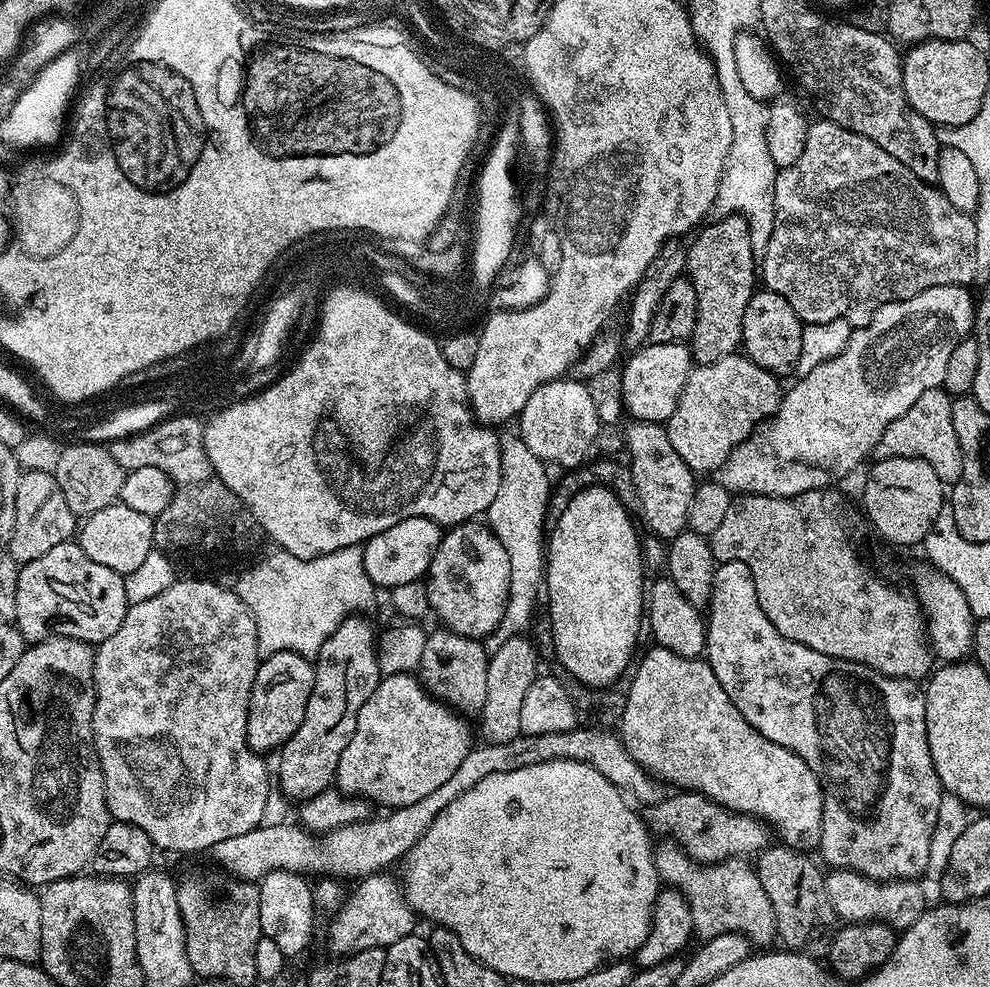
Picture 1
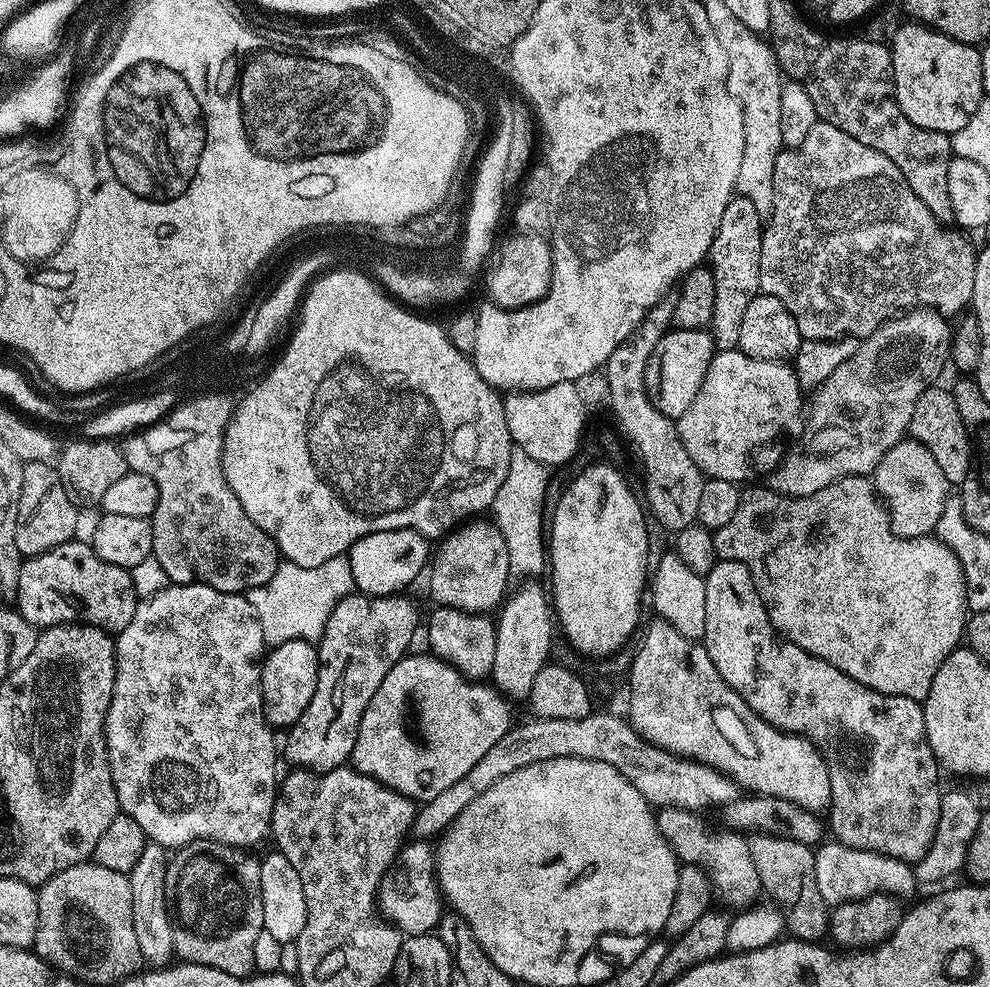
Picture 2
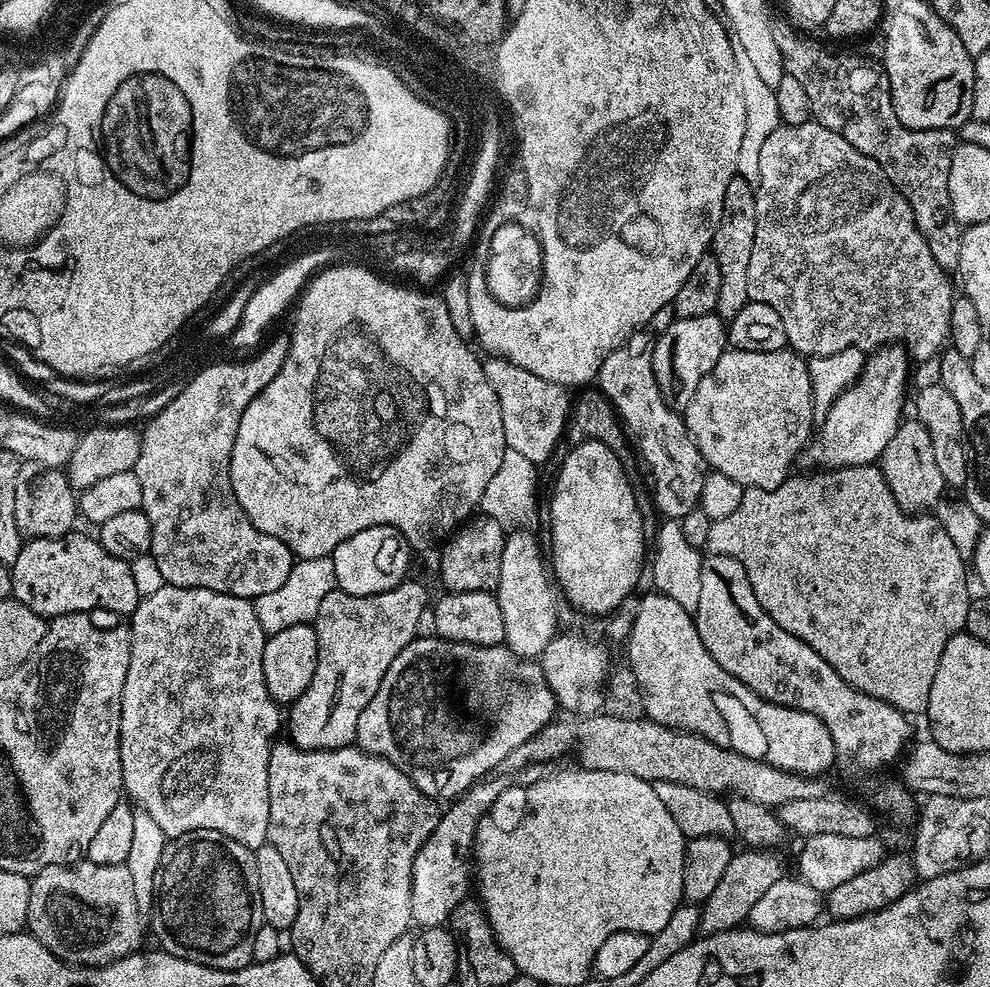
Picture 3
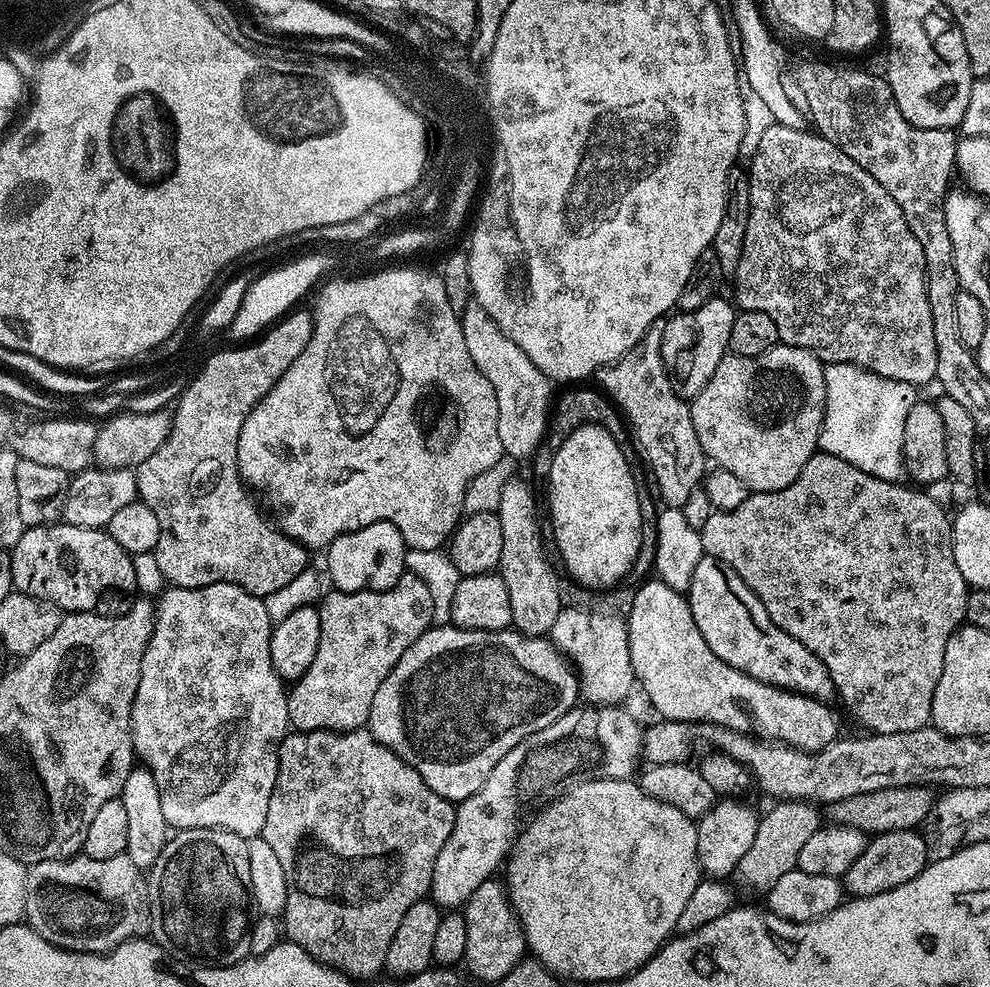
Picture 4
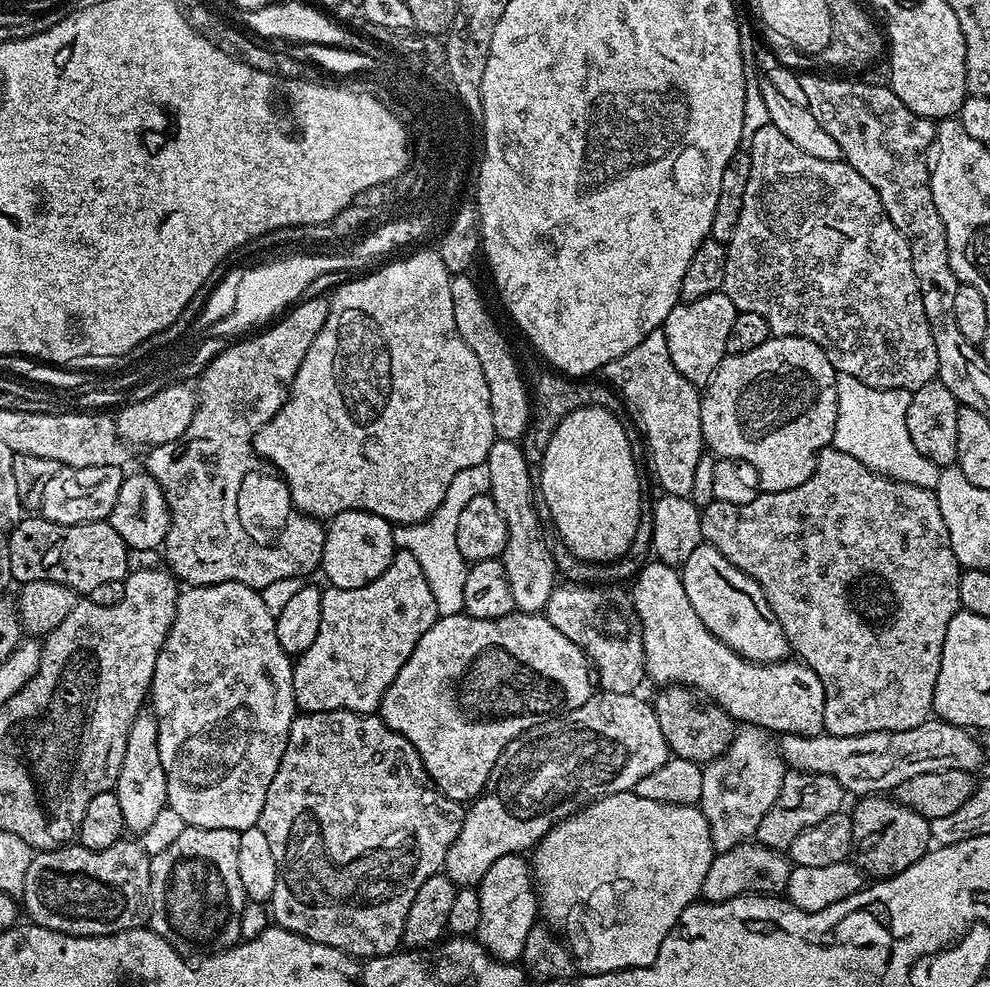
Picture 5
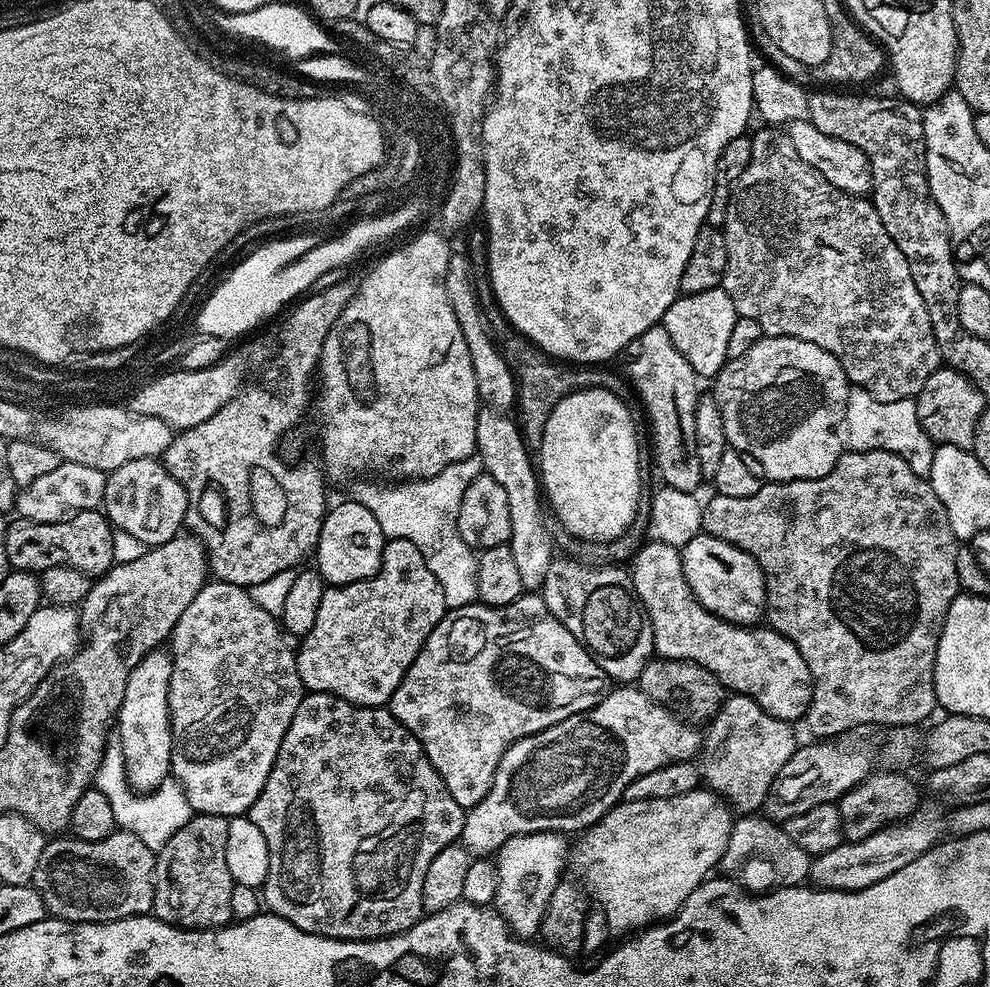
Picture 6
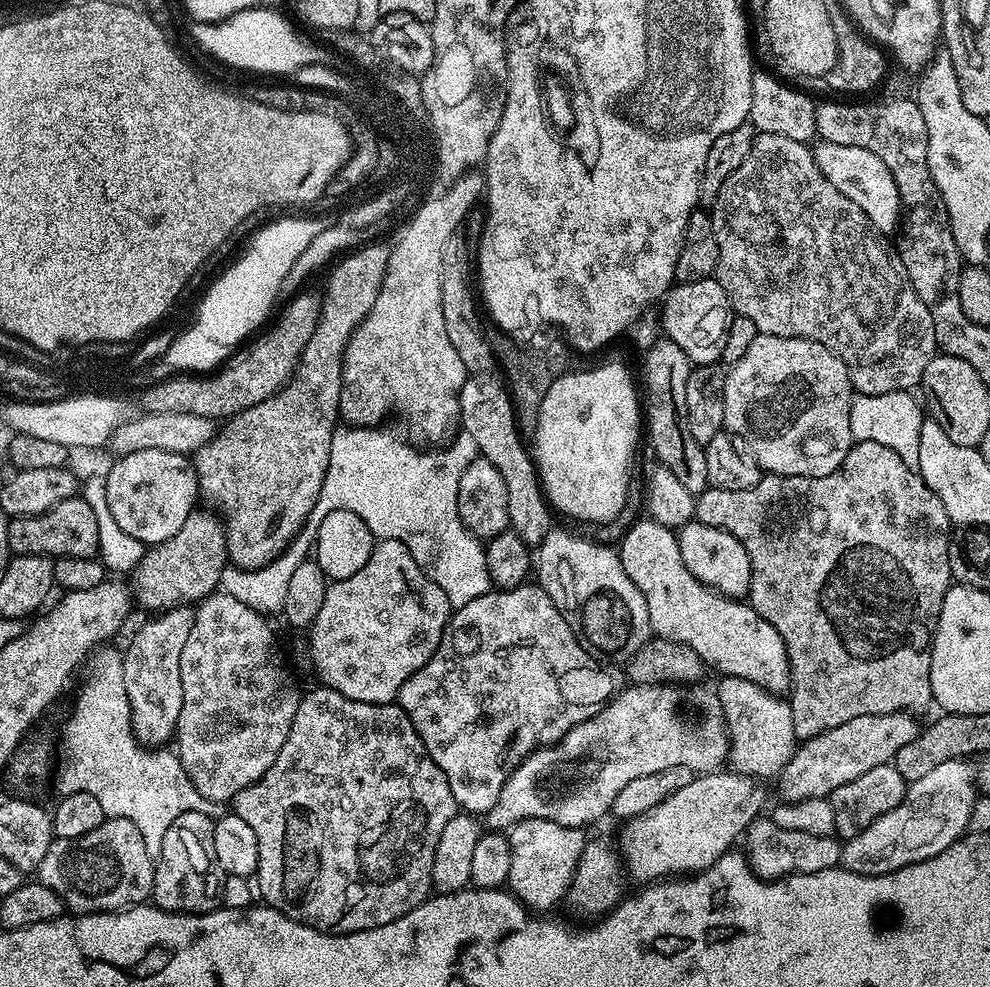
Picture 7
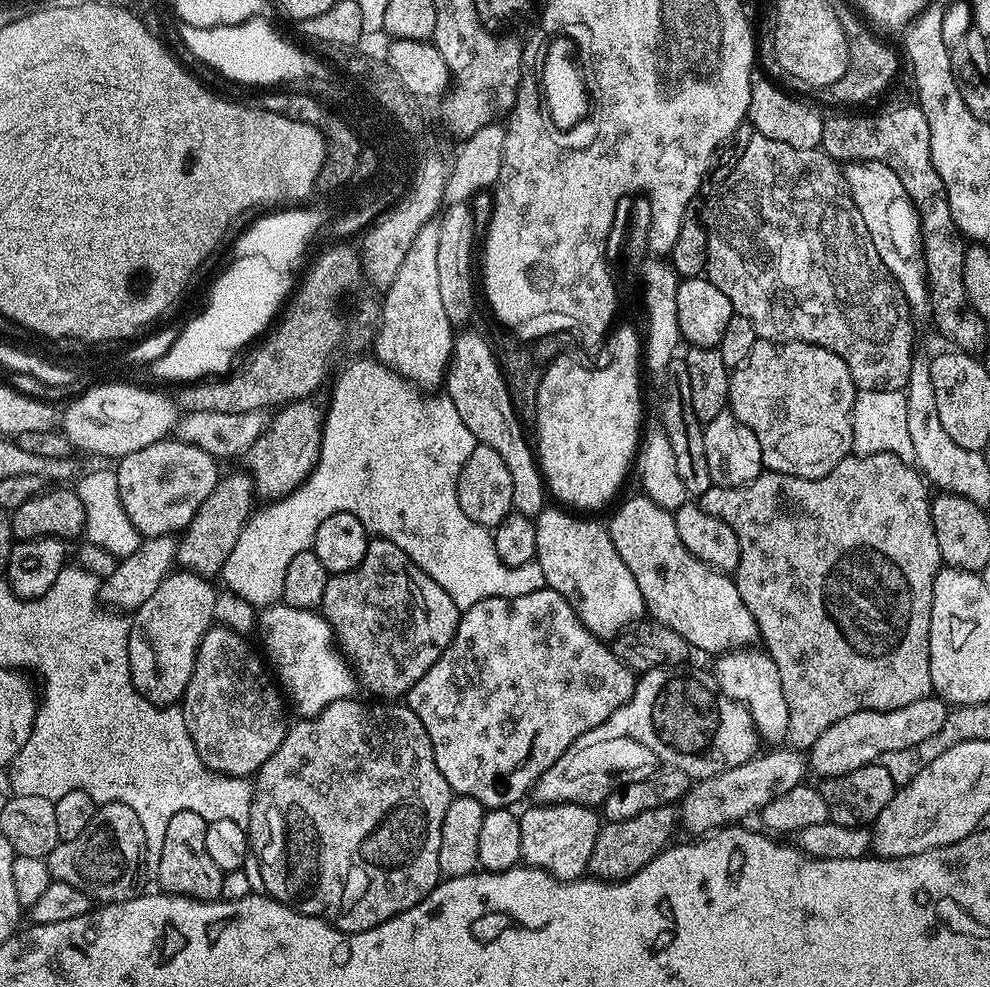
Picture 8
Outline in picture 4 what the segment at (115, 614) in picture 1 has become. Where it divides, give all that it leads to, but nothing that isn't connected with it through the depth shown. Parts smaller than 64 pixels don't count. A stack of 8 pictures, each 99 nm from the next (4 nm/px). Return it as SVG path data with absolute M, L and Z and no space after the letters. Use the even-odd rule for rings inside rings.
M63 522L50 524L34 524L25 527L22 538L11 545L12 586L15 591L45 600L63 610L70 612L87 612L97 607L96 603L107 592L128 592L136 588L134 582L134 562L108 531L102 528L74 526Z

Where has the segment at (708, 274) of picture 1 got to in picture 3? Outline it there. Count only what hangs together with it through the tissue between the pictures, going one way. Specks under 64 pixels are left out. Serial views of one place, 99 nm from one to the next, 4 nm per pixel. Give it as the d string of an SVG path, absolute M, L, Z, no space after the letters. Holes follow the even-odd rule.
M739 174L733 176L726 186L724 213L712 239L711 255L716 257L718 270L722 270L722 290L718 290L718 306L715 315L725 322L731 322L748 305L746 274L750 271L750 250L754 250L754 226L756 225L756 190Z

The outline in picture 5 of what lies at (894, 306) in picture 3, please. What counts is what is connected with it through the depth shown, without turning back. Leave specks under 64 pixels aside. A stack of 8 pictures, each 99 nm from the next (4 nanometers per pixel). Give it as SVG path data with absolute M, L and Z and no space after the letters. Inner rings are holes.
M765 122L750 138L750 178L746 182L746 194L742 194L742 214L738 214L738 224L734 226L734 234L726 241L728 253L726 254L726 278L724 279L723 293L734 302L737 312L762 314L766 318L769 333L777 336L801 336L814 342L822 348L836 367L837 373L858 378L858 382L866 382L871 388L907 388L915 390L921 388L926 382L937 379L938 350L934 350L934 338L930 334L930 326L926 318L926 310L922 310L922 294L918 286L918 278L914 278L914 266L910 258L910 246L906 238L890 222L884 212L882 202L858 174L843 159L823 160L814 158L814 154L806 154L782 134L782 130L773 124Z

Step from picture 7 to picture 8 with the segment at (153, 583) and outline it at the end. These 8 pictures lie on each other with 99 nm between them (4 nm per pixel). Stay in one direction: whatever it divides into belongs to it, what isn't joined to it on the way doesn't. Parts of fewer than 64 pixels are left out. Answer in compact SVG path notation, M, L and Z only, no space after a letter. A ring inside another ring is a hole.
M247 471L221 475L214 490L210 490L210 498L202 502L179 537L175 563L181 569L197 572L199 576L219 577L223 573L226 558L230 558L230 550L234 550L234 542L238 542L238 534L242 534L254 511L252 500L256 499L256 485L252 483L252 477Z

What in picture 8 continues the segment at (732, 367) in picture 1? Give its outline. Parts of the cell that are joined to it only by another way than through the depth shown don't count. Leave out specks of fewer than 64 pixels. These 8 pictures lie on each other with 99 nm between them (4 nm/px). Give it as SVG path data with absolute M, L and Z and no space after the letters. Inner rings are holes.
M757 339L740 367L731 369L727 407L758 438L769 472L817 480L852 452L852 411L858 391L838 354L797 340Z

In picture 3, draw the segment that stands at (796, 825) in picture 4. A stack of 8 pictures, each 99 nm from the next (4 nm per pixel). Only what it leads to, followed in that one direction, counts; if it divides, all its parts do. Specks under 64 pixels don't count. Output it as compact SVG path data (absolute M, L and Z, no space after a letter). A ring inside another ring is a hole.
M743 850L733 855L730 866L726 866L726 874L718 882L714 894L703 901L700 911L700 932L711 934L713 932L725 932L731 928L741 927L747 921L750 910L758 903L758 898L774 886L786 874L784 864L772 850Z

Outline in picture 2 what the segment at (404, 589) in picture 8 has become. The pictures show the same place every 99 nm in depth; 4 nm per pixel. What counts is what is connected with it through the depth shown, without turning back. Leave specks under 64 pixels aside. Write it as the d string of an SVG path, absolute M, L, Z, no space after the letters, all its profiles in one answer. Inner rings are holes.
M404 594L351 595L342 597L333 606L324 624L324 633L318 639L320 665L314 698L302 710L302 718L287 729L288 741L282 744L283 759L285 756L300 770L319 774L345 767L351 761L358 726L370 698L378 694L382 678L409 651L408 643L416 632L416 623L422 620Z

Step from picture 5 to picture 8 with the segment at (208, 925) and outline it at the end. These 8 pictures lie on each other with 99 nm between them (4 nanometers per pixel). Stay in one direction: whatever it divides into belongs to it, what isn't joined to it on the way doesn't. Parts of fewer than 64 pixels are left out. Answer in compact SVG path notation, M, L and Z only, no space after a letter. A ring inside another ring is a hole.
M182 810L170 818L166 826L166 838L162 842L162 854L155 861L156 876L160 879L160 884L165 893L174 896L188 896L192 900L218 900L222 890L222 878L224 873L218 866L214 866L214 861L210 859L210 854L206 854L206 830L208 821L203 820L198 814L190 810Z

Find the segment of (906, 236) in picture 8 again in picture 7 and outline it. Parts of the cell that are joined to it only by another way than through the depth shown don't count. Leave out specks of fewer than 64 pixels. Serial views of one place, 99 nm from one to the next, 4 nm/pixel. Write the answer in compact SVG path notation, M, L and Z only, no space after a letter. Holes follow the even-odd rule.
M820 140L817 145L812 148L812 157L818 170L822 170L824 177L832 183L834 190L846 194L846 198L850 198L850 202L854 202L854 206L858 206L862 214L866 214L877 233L895 233L902 220L902 209L898 186L890 170L886 170L886 162L882 162L882 158L878 158L878 154L870 150L862 150L862 146L841 146L838 142L829 140Z

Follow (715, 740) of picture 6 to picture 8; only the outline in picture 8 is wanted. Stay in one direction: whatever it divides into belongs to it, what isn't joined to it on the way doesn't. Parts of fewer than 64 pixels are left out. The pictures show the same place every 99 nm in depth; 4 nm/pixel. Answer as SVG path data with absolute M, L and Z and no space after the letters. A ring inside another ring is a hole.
M756 646L737 648L715 657L714 675L718 686L748 709L756 727L756 735L768 746L780 746L787 741L790 710L786 710L786 694L782 694L782 678L778 678L778 666L768 657L767 652Z

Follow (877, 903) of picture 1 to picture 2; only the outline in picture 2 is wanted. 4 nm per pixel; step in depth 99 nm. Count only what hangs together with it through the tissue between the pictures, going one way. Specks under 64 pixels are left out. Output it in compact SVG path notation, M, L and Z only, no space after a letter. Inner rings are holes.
M824 842L815 849L814 878L818 894L825 904L839 906L865 896L887 894L897 898L912 896L918 891L915 867L907 860L883 856L870 850L851 848L839 842Z

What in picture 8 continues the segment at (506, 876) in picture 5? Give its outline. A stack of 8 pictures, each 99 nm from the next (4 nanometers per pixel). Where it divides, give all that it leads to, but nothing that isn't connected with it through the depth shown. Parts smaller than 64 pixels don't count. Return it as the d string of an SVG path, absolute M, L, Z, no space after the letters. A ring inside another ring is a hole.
M538 804L519 813L522 830L520 859L529 868L540 868L559 880L578 880L588 872L590 854L602 827L595 807L587 804Z

